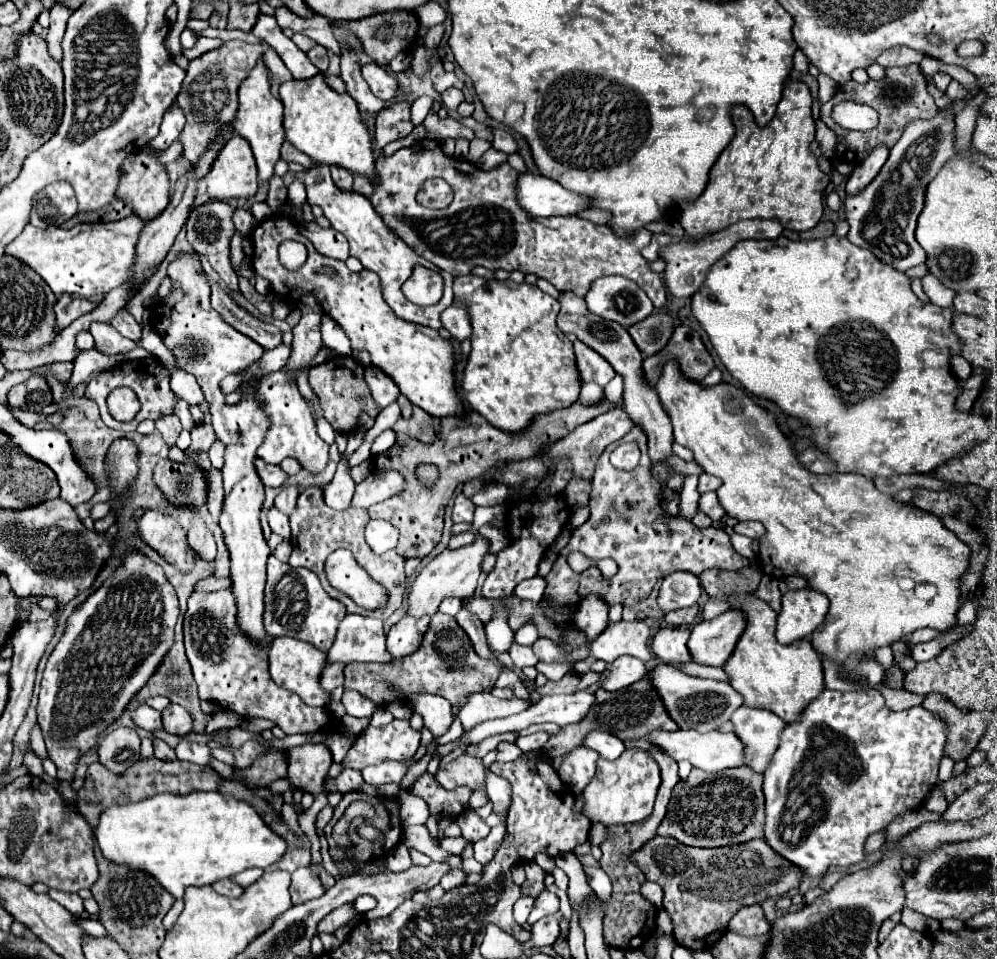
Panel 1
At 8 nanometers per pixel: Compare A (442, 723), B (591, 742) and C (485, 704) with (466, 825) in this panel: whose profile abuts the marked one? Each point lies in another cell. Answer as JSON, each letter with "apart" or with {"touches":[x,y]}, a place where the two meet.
{"A":"apart","B":"apart","C":"apart"}

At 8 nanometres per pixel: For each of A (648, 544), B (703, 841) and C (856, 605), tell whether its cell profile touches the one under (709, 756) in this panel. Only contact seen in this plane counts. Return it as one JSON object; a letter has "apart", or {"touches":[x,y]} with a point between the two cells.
{"A":"apart","B":{"touches":[718,772]},"C":"apart"}

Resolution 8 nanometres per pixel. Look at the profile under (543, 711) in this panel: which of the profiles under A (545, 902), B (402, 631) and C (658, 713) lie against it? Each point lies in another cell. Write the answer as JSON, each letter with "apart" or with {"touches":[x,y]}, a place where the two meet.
{"A":"apart","B":"apart","C":{"touches":[584,716]}}

